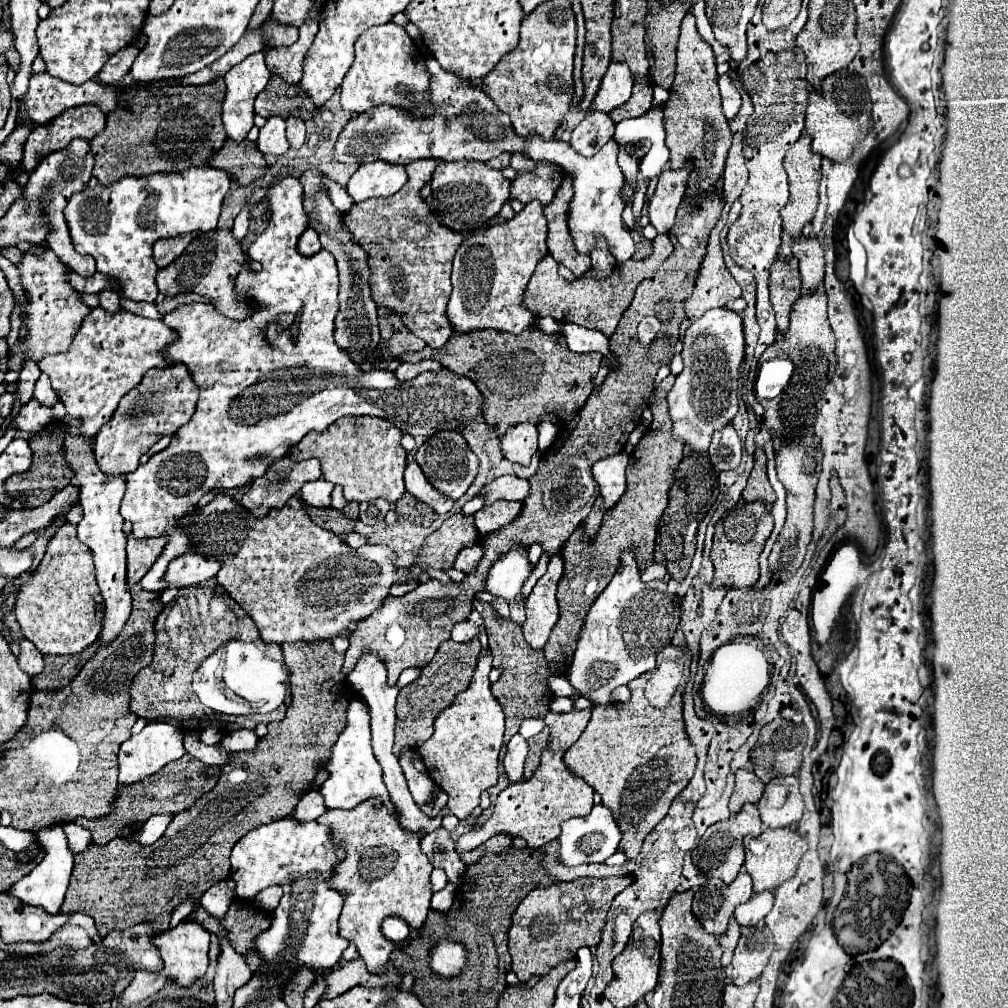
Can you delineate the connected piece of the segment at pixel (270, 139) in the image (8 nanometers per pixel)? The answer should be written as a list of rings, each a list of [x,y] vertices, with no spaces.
[[[281,116],[267,118],[265,126],[259,132],[257,146],[263,154],[275,154],[275,156],[281,156],[289,150],[289,144],[285,138],[285,120]]]

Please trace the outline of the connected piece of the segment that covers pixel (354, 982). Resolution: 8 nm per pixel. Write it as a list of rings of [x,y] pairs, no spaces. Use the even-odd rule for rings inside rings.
[[[361,958],[347,962],[331,972],[325,974],[325,992],[321,996],[321,1000],[325,998],[335,998],[347,990],[351,990],[353,986],[365,986],[365,988],[381,988],[387,984],[397,984],[401,982],[401,974],[391,966],[389,962],[389,970],[393,970],[393,978],[385,978],[383,976],[373,976],[365,970],[365,962],[361,962]]]

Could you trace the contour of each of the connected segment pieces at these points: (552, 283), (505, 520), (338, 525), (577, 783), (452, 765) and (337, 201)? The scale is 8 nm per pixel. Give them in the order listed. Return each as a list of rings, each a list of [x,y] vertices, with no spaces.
[[[657,234],[657,238],[653,240],[653,254],[645,260],[629,260],[621,266],[615,266],[613,274],[609,278],[603,278],[603,280],[595,280],[595,278],[589,278],[589,276],[583,276],[583,278],[577,278],[575,282],[565,282],[563,278],[559,278],[557,274],[557,262],[553,260],[553,256],[545,256],[529,284],[527,284],[527,290],[523,294],[523,306],[535,316],[551,316],[555,318],[557,322],[573,322],[573,324],[579,324],[579,326],[585,326],[585,328],[593,328],[593,330],[601,330],[605,336],[611,336],[617,328],[617,322],[623,314],[623,310],[631,304],[633,300],[633,294],[635,294],[635,288],[647,280],[647,278],[653,278],[657,268],[667,260],[667,256],[673,252],[673,244],[669,240],[667,234]]]
[[[497,500],[489,506],[483,506],[473,518],[475,518],[475,526],[479,530],[481,536],[509,524],[515,520],[515,516],[521,510],[521,502],[507,502],[507,500]]]
[[[307,508],[311,520],[321,526],[321,528],[327,528],[331,532],[335,532],[337,536],[345,538],[347,534],[353,532],[353,526],[355,526],[355,520],[353,518],[347,518],[343,512],[339,510],[333,510],[333,508]]]
[[[573,710],[567,714],[549,712],[543,722],[551,728],[551,746],[541,756],[541,764],[535,774],[527,782],[513,784],[513,790],[499,792],[495,800],[495,812],[483,826],[473,826],[469,832],[459,836],[457,854],[473,850],[475,846],[487,842],[495,834],[511,834],[527,840],[531,848],[541,848],[551,842],[559,834],[559,824],[573,816],[585,816],[593,808],[593,788],[577,776],[573,776],[563,764],[563,752],[579,738],[579,734],[587,728],[591,718],[591,710]]]
[[[487,650],[477,662],[469,690],[461,692],[453,700],[453,706],[445,708],[439,714],[439,718],[435,720],[433,736],[417,748],[427,766],[427,774],[441,790],[449,794],[447,806],[461,820],[465,820],[479,806],[481,792],[495,786],[499,776],[497,758],[503,744],[505,720],[501,706],[495,702],[491,694],[489,670],[491,670],[491,654]]]
[[[329,178],[325,180],[325,186],[329,190],[329,198],[333,200],[333,206],[337,210],[341,210],[341,212],[347,212],[349,210],[349,194],[347,194],[347,190],[341,184],[337,184],[337,182],[329,180]]]

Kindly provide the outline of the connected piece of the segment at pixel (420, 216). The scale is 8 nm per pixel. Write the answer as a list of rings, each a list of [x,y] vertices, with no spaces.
[[[427,158],[407,164],[409,180],[397,194],[353,204],[353,208],[343,214],[345,226],[369,254],[373,300],[377,306],[397,310],[405,326],[431,348],[445,346],[453,334],[453,326],[447,318],[447,302],[453,290],[449,280],[451,260],[461,242],[473,234],[471,230],[457,232],[443,226],[419,196],[419,190],[431,180],[431,172],[439,162],[437,158]]]

